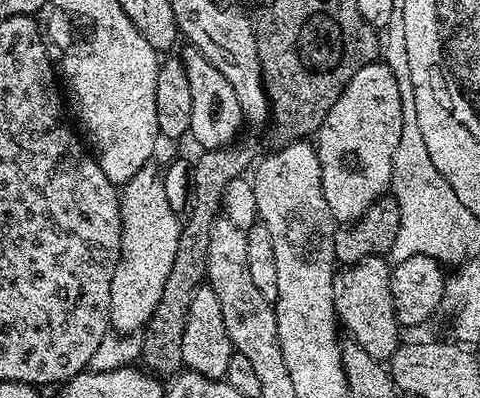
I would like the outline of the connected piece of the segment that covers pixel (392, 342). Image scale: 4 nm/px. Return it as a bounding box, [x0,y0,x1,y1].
[332,254,401,360]

